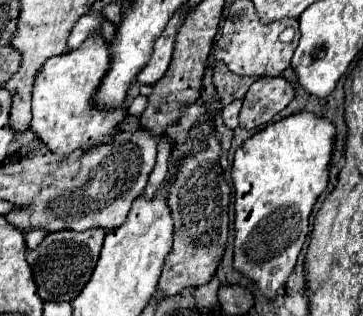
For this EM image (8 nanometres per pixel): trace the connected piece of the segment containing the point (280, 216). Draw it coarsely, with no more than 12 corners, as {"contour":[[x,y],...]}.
{"contour":[[268,124],[234,154],[234,270],[276,298],[328,186],[334,124]]}

